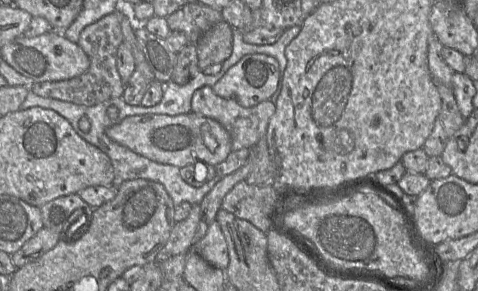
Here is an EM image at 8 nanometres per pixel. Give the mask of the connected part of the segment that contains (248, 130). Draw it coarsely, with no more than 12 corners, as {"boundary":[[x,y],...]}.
{"boundary":[[197,89],[191,112],[228,132],[233,151],[266,136],[275,104],[252,107]]}

